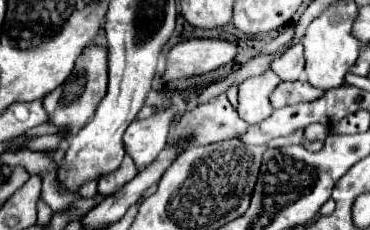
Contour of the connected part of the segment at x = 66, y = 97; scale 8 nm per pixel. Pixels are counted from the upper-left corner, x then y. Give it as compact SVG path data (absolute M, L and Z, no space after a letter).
M91 45L83 51L83 55L77 59L73 73L69 75L69 79L57 87L55 91L51 91L49 95L45 95L43 99L43 107L49 115L49 123L53 123L55 127L61 129L63 135L73 135L77 133L81 127L85 127L85 123L93 117L97 105L101 103L101 99L105 97L108 85L108 52L103 47Z

